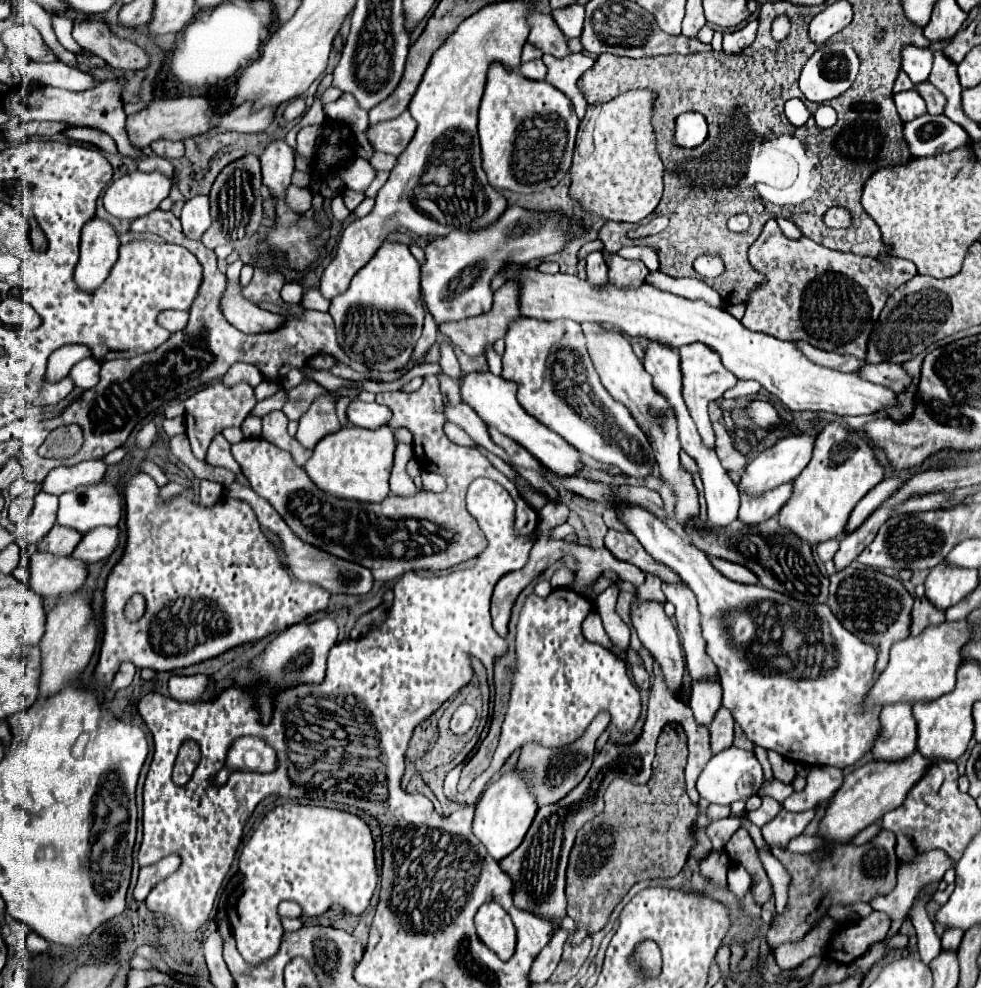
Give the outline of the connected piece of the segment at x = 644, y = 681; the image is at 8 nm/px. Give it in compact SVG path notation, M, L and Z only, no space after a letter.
M634 665L632 667L632 675L634 675L634 681L640 689L650 689L650 677L648 677L648 673L646 673L644 667Z

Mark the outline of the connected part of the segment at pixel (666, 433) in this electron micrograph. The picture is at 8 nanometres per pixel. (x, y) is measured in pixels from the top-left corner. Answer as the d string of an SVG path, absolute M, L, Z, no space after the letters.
M582 323L582 331L586 333L588 351L590 351L592 363L602 379L602 385L616 401L620 401L628 407L628 411L636 419L638 427L646 433L652 449L654 449L654 457L660 465L660 475L676 491L676 497L678 497L676 519L680 525L684 525L690 517L698 515L700 511L698 511L698 495L696 495L696 487L692 483L692 475L682 471L682 467L680 467L678 423L674 419L674 411L670 411L670 403L666 403L664 395L658 395L658 391L654 391L650 375L644 371L642 361L634 355L630 343L626 341L626 337L620 331L606 329L602 323Z

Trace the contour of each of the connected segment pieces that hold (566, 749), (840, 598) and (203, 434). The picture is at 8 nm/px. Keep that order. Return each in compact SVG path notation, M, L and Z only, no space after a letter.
M602 711L602 715L596 715L594 723L590 723L586 733L570 745L564 745L558 749L546 749L538 743L526 743L522 747L518 767L522 767L522 769L528 767L534 773L534 791L536 791L540 805L550 805L550 803L560 801L564 795L568 795L586 777L586 773L592 765L594 745L596 745L598 737L602 735L602 731L608 727L608 723L610 723L610 717L606 715L606 711Z
M846 567L840 573L830 575L830 595L826 605L838 617L838 621L854 635L860 635L878 651L878 663L874 675L878 677L888 665L888 651L892 643L910 635L910 611L914 597L904 589L902 581L888 577L876 569Z
M216 379L214 383L210 383L208 387L200 389L198 393L194 393L192 397L188 397L184 401L186 405L186 435L190 439L192 451L198 459L204 459L206 449L212 441L214 435L218 435L224 427L232 427L232 425L240 425L252 411L252 407L256 405L256 397L254 397L254 389L248 383L238 383L234 387L226 387L222 383L222 379Z

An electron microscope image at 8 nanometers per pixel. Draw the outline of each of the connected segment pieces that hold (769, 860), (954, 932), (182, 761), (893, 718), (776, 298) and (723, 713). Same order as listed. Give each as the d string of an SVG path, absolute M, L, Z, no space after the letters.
M760 851L764 869L772 881L774 887L774 899L776 899L776 913L782 915L784 907L788 903L788 887L790 887L790 875L784 869L784 865L770 853L770 851Z
M950 929L950 931L944 931L942 935L942 949L948 949L948 951L956 951L958 949L958 943L962 939L964 931L958 931L958 929Z
M192 741L184 743L180 753L178 753L178 759L176 759L176 765L174 765L174 783L178 785L184 785L190 781L196 765L200 761L200 749L198 745L194 745Z
M892 703L882 707L880 721L882 721L882 733L872 749L872 755L882 761L900 761L902 757L910 757L916 751L916 737L918 737L916 719L912 715L912 703Z
M774 219L764 225L762 235L750 247L750 263L756 271L766 275L766 283L752 291L748 299L746 315L740 321L746 329L768 333L782 341L806 341L822 351L846 353L858 359L866 357L866 341L890 293L916 275L914 263L904 259L888 259L886 263L880 263L872 257L826 249L804 235L792 241L780 231Z
M720 707L714 721L710 723L710 741L712 753L720 753L732 745L734 737L734 719L726 707Z

